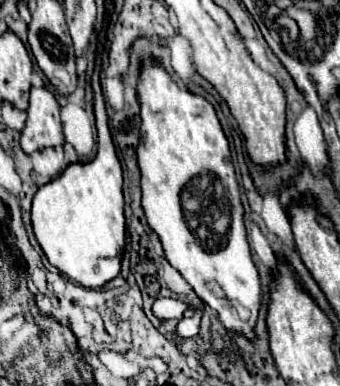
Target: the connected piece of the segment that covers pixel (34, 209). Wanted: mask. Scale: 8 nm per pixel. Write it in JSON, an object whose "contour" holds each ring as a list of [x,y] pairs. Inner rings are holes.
{"contour":[[[97,94],[93,102],[93,112],[95,112],[95,122],[97,122],[95,158],[87,162],[69,164],[63,170],[63,174],[59,174],[55,180],[51,180],[49,184],[37,190],[37,194],[33,196],[33,206],[31,206],[33,234],[41,250],[45,252],[47,260],[55,268],[59,268],[61,274],[65,274],[67,278],[87,288],[99,288],[119,274],[121,252],[125,246],[123,244],[125,242],[123,170],[121,170],[117,152],[111,140],[105,102]],[[101,230],[107,230],[103,232],[103,238],[101,238]],[[115,234],[121,234],[123,242]],[[89,245],[93,248],[93,252]]]}

